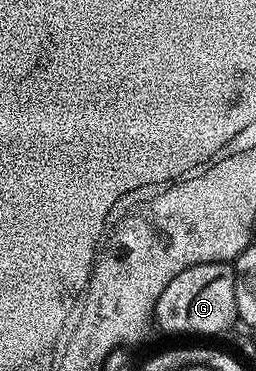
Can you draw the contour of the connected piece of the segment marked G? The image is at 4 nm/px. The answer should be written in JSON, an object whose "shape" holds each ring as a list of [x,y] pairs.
{"shape":[[[226,262],[197,264],[181,272],[161,292],[155,305],[154,321],[173,334],[223,334],[237,322],[235,268]]]}

